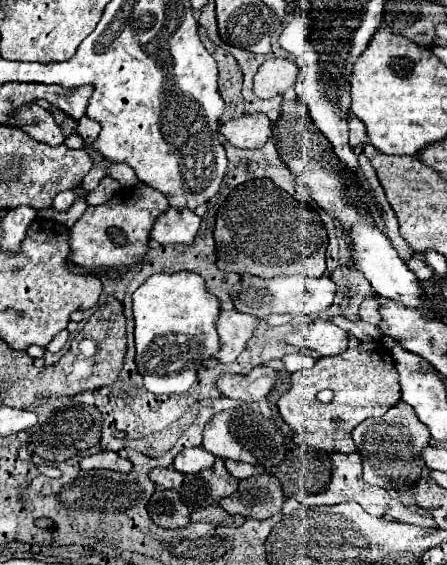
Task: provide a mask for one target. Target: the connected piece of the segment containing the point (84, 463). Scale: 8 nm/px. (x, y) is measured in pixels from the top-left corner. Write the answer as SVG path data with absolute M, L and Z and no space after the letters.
M98 452L92 456L86 456L80 460L82 470L92 470L92 468L108 468L116 472L130 472L132 464L126 458L120 458L116 452Z

